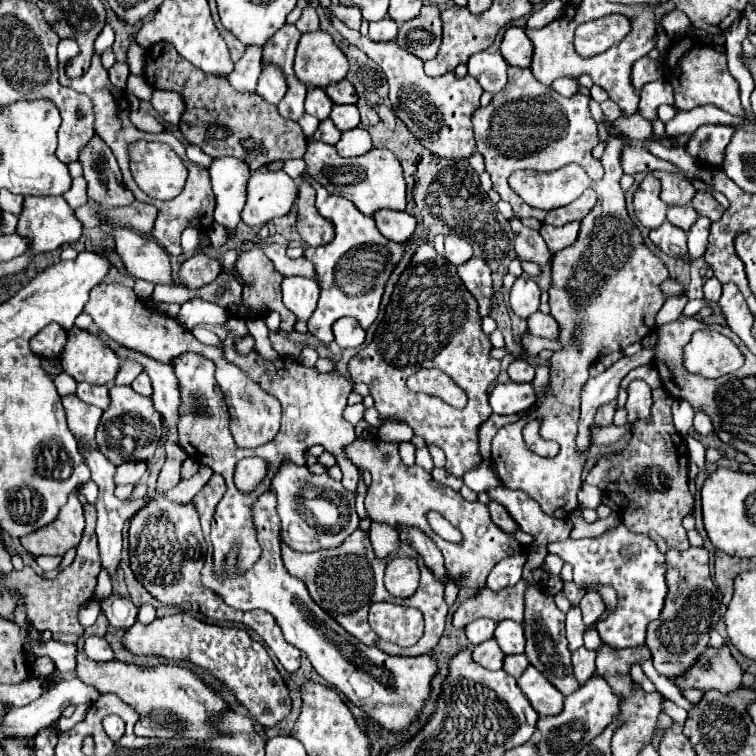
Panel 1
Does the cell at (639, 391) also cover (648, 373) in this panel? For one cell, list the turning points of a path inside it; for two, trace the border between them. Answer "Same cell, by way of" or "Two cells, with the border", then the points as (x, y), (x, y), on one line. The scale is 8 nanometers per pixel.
Two cells, with the border (625, 391), (637, 379), (645, 381), (652, 390)

